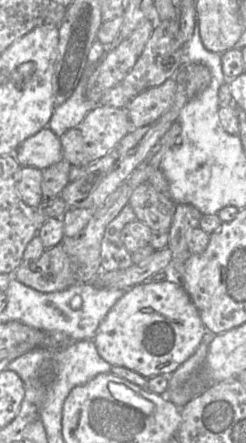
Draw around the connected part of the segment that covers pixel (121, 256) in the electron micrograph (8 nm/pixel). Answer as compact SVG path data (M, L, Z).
M128 203L108 224L101 245L101 270L115 271L128 268L133 264L131 253L127 251L121 238L124 226L137 220L136 214Z

